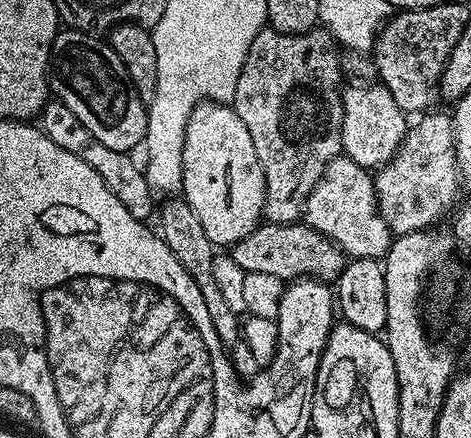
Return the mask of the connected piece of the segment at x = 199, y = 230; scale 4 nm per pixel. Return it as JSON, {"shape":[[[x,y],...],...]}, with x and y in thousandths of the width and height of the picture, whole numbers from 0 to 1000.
{"shape":[[[363,450],[348,463],[355,466],[348,473],[344,466],[333,482],[340,509],[335,516],[342,521],[346,546],[359,559],[359,568],[367,568],[367,587],[376,587],[384,605],[393,605],[401,632],[418,642],[418,660],[427,660],[427,678],[435,678],[435,699],[444,705],[444,733],[452,733],[452,751],[461,751],[461,769],[471,779],[476,795],[488,797],[512,776],[512,719],[510,712],[486,705],[486,694],[478,687],[459,635],[452,632],[452,587],[461,580],[459,566],[444,550],[444,541],[435,541],[435,521],[427,516],[427,502],[420,500],[418,486],[410,486],[395,454]]]}

